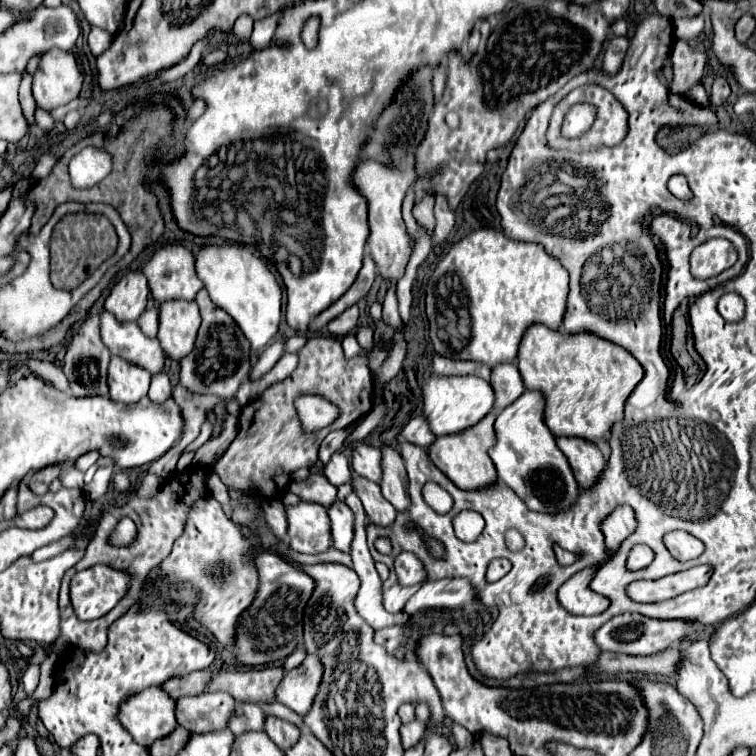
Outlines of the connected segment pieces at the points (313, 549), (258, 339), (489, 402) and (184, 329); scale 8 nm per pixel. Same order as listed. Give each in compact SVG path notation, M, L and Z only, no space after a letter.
M318 503L286 505L290 547L298 553L322 553L330 545L330 519Z
M234 242L202 245L196 253L196 273L202 279L212 303L222 307L236 321L254 351L272 341L280 325L282 289L264 260L254 255L250 247Z
M430 375L424 379L422 385L422 399L424 399L424 417L430 423L434 435L454 435L460 433L474 423L478 423L494 405L494 391L488 381L480 377L440 377Z
M172 299L160 305L158 341L170 359L178 361L186 353L190 353L198 327L200 313L194 301Z

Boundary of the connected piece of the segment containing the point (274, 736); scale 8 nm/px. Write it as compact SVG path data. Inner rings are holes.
M266 715L266 723L264 723L264 731L268 733L268 737L284 751L288 747L292 747L298 737L300 737L300 729L290 723L290 721L284 721L280 717L274 717L274 715Z

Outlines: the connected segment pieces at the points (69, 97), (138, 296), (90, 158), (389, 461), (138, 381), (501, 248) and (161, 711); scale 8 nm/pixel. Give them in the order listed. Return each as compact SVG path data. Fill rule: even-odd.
M50 49L42 55L40 65L34 73L34 99L44 111L54 111L62 105L74 101L82 91L84 75L78 69L76 57L72 53Z
M128 271L106 297L104 309L114 313L118 321L136 321L146 309L148 283L140 271Z
M88 145L72 157L68 170L76 189L90 189L112 171L112 155L106 147Z
M382 445L382 475L384 479L380 481L382 495L398 509L404 511L410 505L410 495L408 495L408 477L406 477L406 467L392 445Z
M112 357L108 367L108 395L120 403L136 403L146 397L150 373L134 363Z
M482 227L450 247L444 259L436 265L426 283L426 317L430 325L430 339L434 351L450 359L480 361L488 367L498 363L510 363L516 359L518 343L524 329L530 323L542 323L550 329L560 329L562 315L568 297L568 273L550 255L546 255L540 243L512 241L502 231L492 227ZM462 323L470 323L470 333L462 331Z
M160 687L144 689L120 703L116 719L136 743L148 747L156 739L174 731L174 699L170 699Z

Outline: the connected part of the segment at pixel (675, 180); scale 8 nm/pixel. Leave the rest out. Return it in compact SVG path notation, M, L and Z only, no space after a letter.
M674 175L674 177L668 181L668 189L670 189L674 195L682 197L682 199L686 199L686 197L690 195L690 189L688 189L688 183L686 183L686 177L684 177L684 175Z

